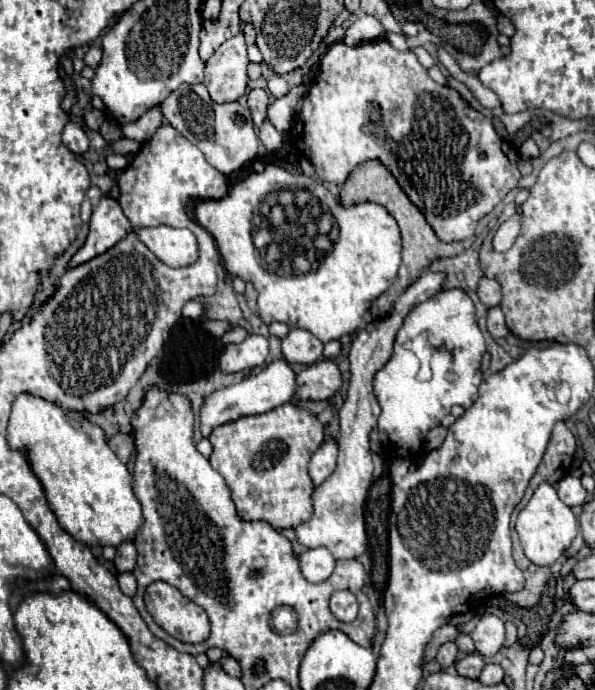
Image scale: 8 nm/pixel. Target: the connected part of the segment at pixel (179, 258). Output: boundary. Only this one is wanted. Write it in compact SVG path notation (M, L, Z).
M153 227L139 229L139 239L169 267L187 267L193 265L199 257L197 239L189 229L175 227Z

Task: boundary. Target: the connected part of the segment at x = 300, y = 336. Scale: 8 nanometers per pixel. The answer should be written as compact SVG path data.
M291 329L289 335L283 337L283 353L285 353L285 359L289 363L311 365L311 363L315 363L323 355L323 343L317 337L313 337L309 331L305 331L305 329Z

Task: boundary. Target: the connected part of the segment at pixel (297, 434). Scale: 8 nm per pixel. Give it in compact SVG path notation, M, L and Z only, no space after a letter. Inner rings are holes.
M285 403L275 411L251 417L239 417L237 421L229 421L227 425L215 427L209 435L209 441L213 445L209 461L213 469L217 469L225 477L231 489L231 499L243 521L267 521L275 529L289 529L307 523L311 519L313 513L311 495L315 485L307 473L307 465L311 455L319 449L319 445L323 445L323 439L325 439L323 425L311 411L295 403Z

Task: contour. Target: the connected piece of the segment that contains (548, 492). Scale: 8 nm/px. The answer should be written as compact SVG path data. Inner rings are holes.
M541 483L527 507L521 509L515 529L527 559L531 559L535 565L553 565L571 547L577 535L577 519L573 511L557 497L557 491L549 483Z

